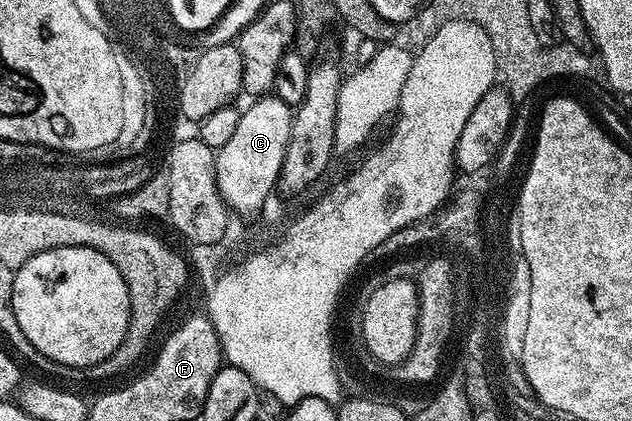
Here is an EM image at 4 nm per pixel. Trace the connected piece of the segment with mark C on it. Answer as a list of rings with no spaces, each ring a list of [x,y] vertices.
[[[274,94],[260,96],[250,101],[251,105],[240,111],[237,130],[225,146],[218,149],[215,158],[215,177],[219,193],[223,203],[227,205],[232,213],[240,212],[247,216],[258,213],[263,203],[271,196],[271,191],[276,191],[279,177],[283,171],[283,160],[287,157],[287,146],[291,143],[291,121],[293,115],[292,105],[281,102],[279,97]]]

